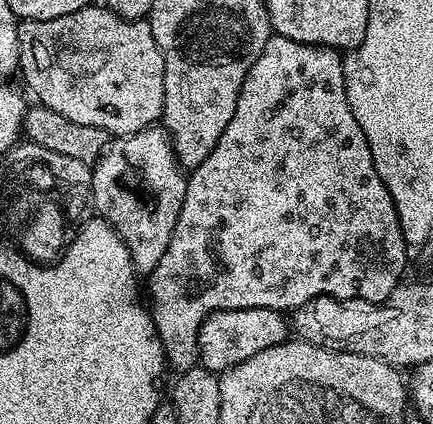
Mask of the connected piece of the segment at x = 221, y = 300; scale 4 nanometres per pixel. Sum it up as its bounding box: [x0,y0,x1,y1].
[148,35,408,371]

